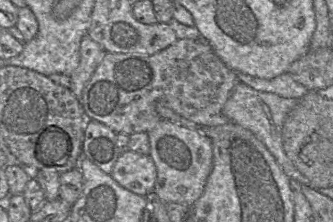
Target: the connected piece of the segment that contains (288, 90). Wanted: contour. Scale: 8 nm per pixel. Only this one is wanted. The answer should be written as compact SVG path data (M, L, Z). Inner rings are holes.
M235 72L238 80L260 92L274 93L284 98L300 99L308 90L296 82L288 73L273 79L260 79L240 72Z

